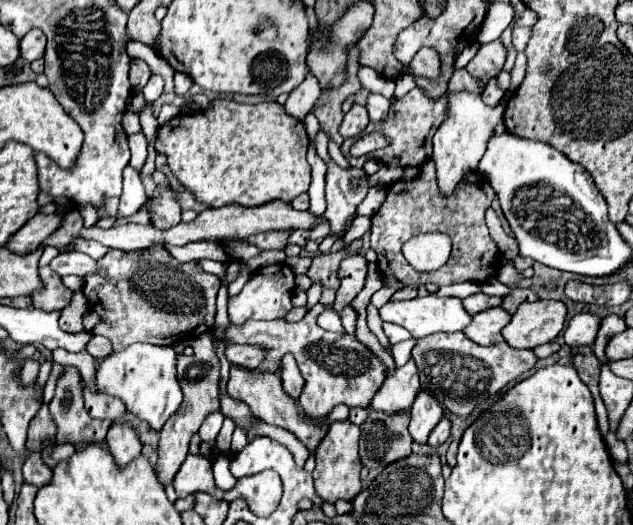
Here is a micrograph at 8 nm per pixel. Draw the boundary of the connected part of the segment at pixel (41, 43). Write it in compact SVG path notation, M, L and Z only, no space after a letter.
M31 29L23 39L21 39L21 57L25 61L35 61L45 55L45 35L39 29Z

